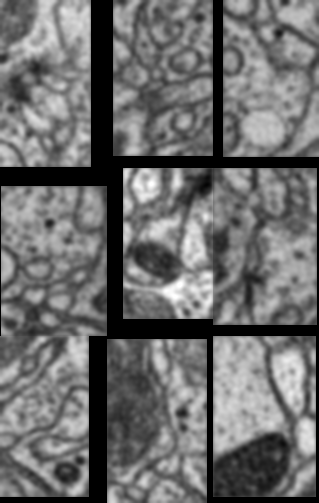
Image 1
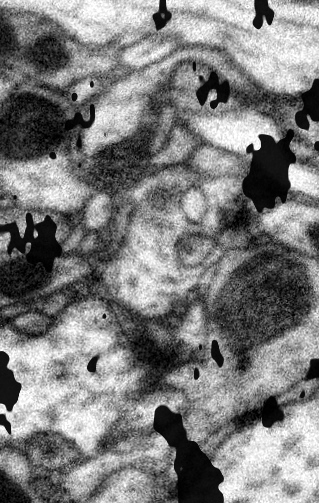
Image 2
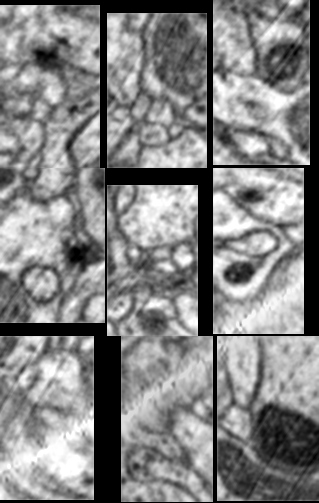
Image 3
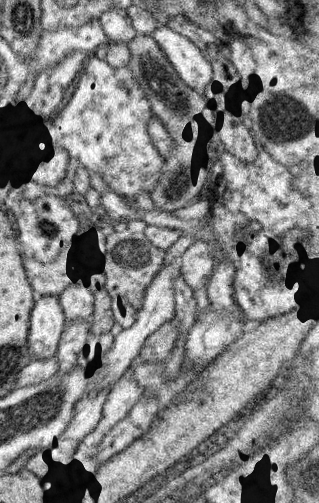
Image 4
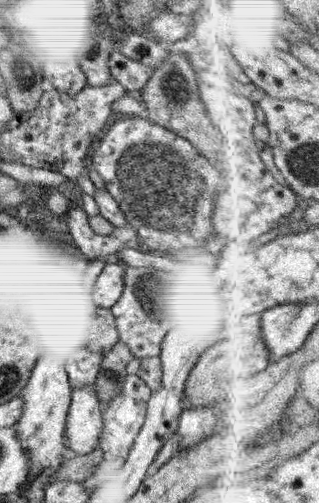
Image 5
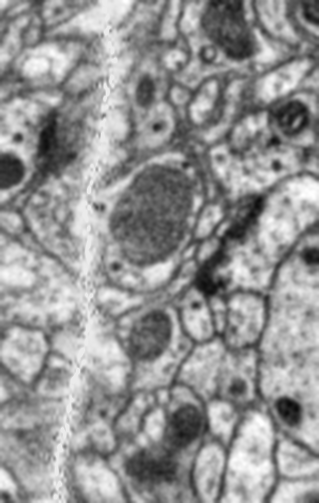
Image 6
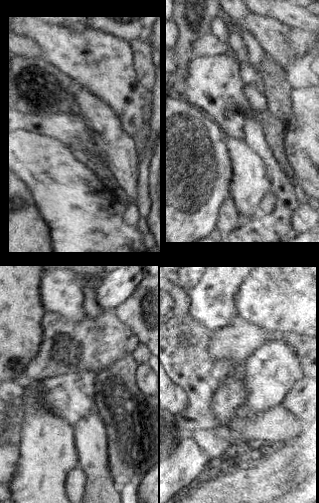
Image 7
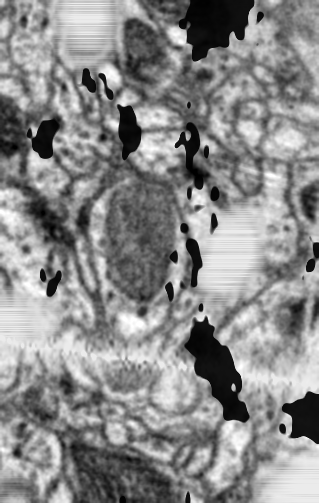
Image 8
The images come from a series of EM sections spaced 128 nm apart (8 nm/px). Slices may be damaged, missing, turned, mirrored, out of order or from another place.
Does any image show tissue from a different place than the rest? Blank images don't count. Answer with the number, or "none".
2

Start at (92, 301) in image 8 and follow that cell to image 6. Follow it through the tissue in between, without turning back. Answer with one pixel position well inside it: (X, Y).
(247, 264)

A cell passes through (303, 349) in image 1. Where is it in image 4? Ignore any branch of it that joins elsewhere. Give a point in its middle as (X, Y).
(47, 325)

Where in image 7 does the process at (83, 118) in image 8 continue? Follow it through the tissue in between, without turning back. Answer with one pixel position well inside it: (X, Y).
(106, 65)

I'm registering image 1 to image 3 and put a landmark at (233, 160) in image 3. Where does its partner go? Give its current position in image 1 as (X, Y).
(66, 363)

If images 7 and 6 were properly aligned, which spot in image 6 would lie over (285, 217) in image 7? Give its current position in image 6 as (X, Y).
(36, 229)

